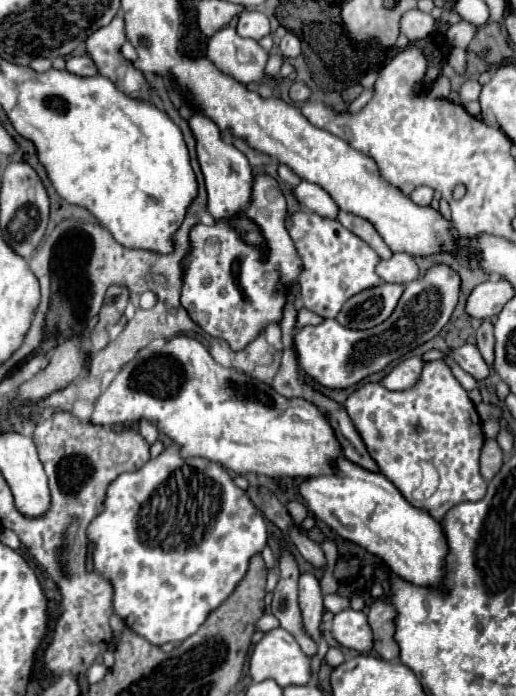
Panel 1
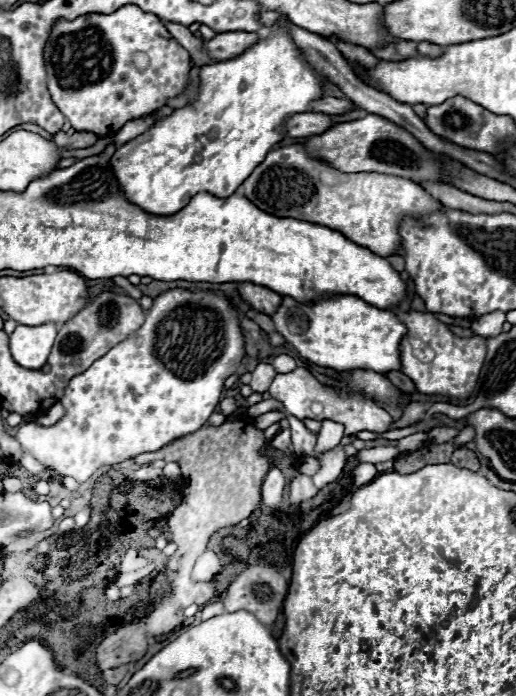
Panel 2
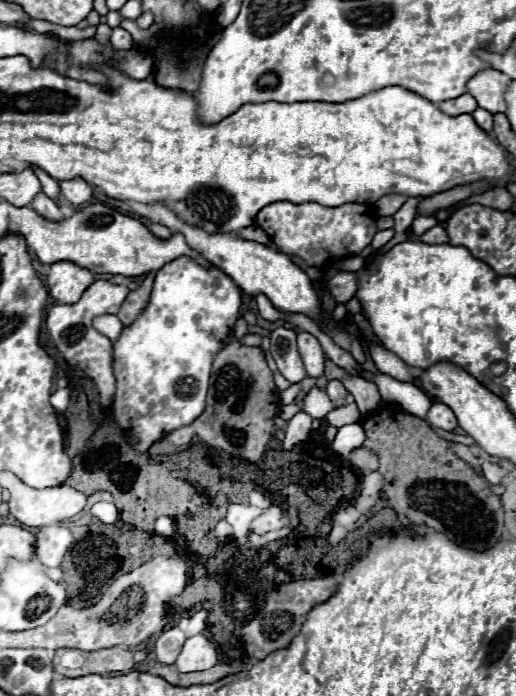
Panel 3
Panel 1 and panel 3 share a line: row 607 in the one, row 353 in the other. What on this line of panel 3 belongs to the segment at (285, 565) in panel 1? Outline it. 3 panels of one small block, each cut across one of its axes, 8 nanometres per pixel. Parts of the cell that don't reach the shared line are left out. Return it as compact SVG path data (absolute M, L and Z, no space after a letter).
M276 328L270 336L270 352L272 352L272 358L276 360L278 370L282 372L282 376L288 382L296 384L302 378L306 378L302 358L296 350L296 332L294 330Z

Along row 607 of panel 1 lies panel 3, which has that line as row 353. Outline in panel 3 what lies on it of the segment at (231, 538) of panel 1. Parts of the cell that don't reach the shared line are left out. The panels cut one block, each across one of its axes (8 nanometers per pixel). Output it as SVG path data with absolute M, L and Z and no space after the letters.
M190 256L176 258L158 270L148 306L130 326L122 328L114 342L116 394L110 408L118 428L136 440L136 444L132 444L136 452L146 452L154 442L192 424L204 412L214 354L228 344L228 336L238 320L240 304L240 288L230 280L230 276L214 266L204 268Z

